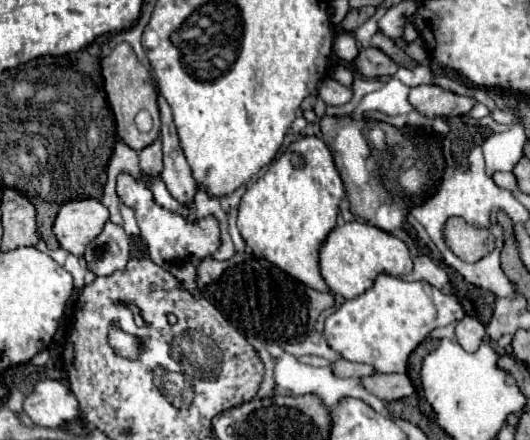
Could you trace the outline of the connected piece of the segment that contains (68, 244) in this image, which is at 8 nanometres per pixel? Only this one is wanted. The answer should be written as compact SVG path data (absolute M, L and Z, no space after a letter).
M68 201L56 215L54 235L62 249L72 255L84 255L86 245L98 237L106 221L108 209L100 201Z

